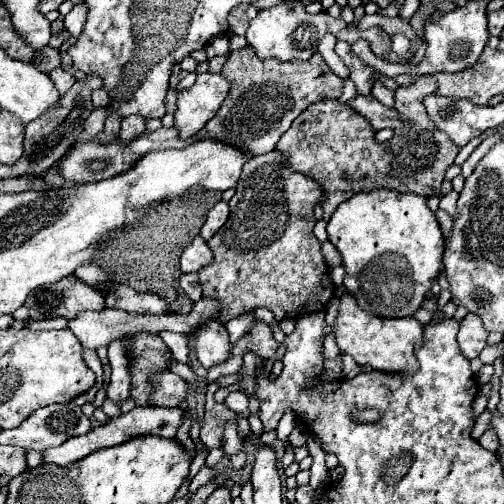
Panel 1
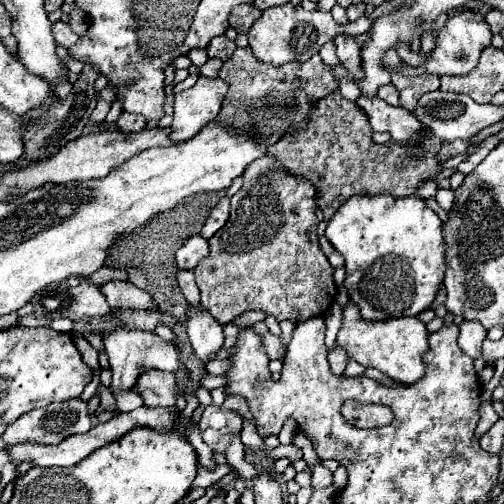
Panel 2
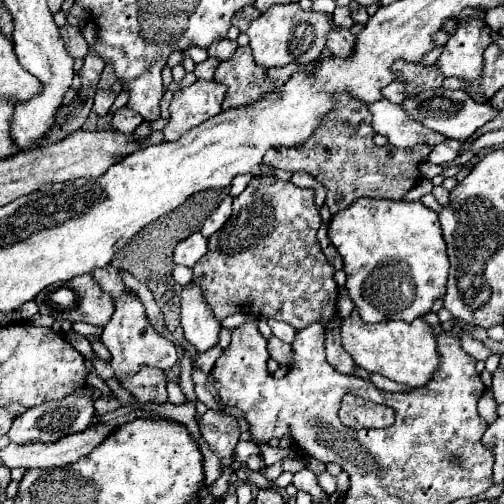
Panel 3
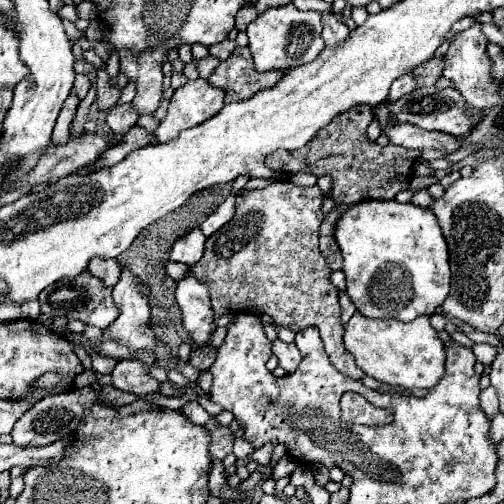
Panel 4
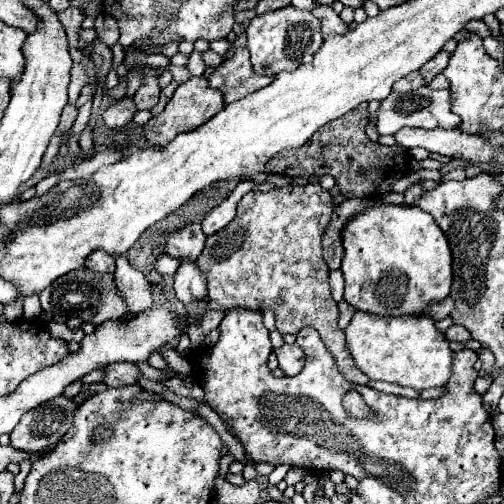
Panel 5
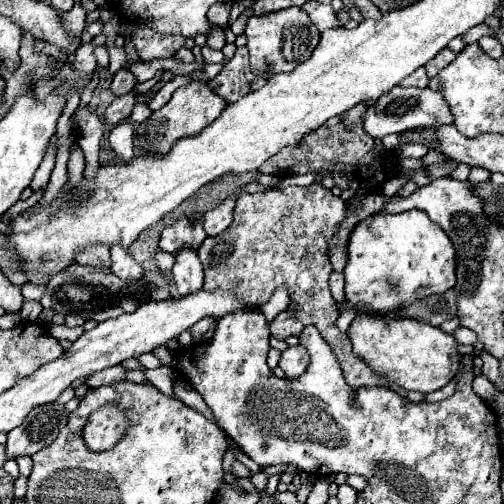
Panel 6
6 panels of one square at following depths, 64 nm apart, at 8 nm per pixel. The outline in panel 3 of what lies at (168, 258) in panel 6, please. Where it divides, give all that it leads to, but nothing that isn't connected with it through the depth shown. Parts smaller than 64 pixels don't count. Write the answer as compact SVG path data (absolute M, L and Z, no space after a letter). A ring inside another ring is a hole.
M174 266L174 268L172 268L172 278L174 278L180 286L190 284L190 280L192 280L192 270L186 268L186 266Z

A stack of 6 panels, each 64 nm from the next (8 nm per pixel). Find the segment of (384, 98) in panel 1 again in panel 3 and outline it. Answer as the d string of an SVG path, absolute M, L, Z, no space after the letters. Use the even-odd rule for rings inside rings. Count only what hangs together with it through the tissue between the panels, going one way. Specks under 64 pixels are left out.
M394 80L392 84L388 84L388 88L384 88L384 98L388 98L392 104L400 104L406 96L406 84L400 80Z

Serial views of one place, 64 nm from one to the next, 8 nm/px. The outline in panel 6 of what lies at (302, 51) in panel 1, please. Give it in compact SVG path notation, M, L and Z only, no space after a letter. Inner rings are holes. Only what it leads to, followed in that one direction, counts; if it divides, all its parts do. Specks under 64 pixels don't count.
M296 6L272 14L250 16L244 34L248 38L246 46L250 50L250 68L260 78L270 78L280 72L292 72L292 68L308 60L320 40L318 28L308 20L308 14Z

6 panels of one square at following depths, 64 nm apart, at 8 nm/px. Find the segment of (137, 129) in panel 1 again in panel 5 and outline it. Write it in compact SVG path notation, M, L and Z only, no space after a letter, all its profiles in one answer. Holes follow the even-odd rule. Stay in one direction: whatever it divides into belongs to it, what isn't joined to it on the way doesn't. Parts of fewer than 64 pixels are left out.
M120 98L116 100L104 114L104 124L112 130L118 130L118 128L124 128L126 124L130 124L132 116L136 112L136 104L132 98Z

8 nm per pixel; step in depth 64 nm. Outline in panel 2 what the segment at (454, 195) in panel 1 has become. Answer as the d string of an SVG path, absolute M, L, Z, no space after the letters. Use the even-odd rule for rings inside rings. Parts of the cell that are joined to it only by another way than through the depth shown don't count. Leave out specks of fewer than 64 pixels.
M438 188L438 192L436 192L436 202L444 208L444 210L450 210L452 208L452 202L454 202L454 190L442 190L442 188Z

